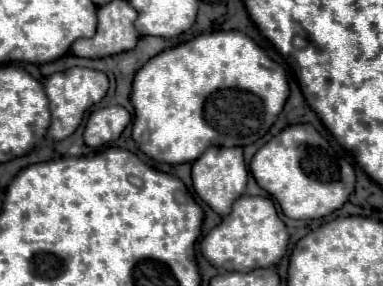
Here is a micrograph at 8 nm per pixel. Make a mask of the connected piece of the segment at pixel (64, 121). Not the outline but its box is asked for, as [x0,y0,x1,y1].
[44,67,108,141]

